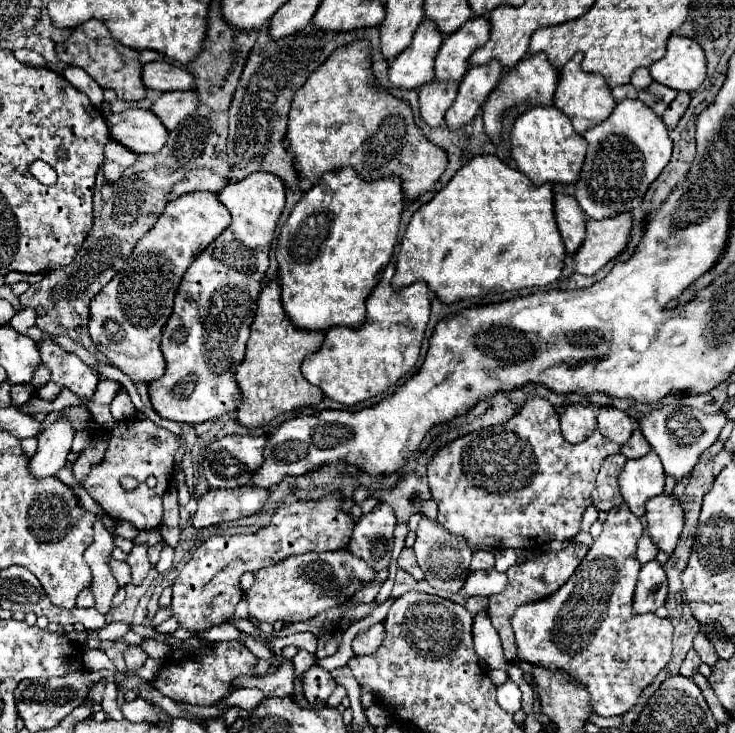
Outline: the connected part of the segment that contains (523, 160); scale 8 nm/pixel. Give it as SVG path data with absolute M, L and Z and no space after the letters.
M533 106L523 112L511 130L511 154L519 172L531 178L533 184L577 184L577 174L585 160L587 144L571 126L571 120L555 106Z

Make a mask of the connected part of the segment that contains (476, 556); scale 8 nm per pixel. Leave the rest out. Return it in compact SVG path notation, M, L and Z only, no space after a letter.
M477 550L473 552L473 558L471 558L471 572L477 572L477 570L493 570L493 564L495 564L495 558L493 558L493 552L485 552L485 550Z

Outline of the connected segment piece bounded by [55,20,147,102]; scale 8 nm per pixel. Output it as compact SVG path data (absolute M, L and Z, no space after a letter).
M89 20L77 28L71 30L69 38L55 44L55 54L63 64L73 64L83 68L101 88L111 88L117 92L117 98L127 102L139 102L145 98L145 84L141 80L141 62L139 62L139 50L119 44L111 38L109 30L99 20Z

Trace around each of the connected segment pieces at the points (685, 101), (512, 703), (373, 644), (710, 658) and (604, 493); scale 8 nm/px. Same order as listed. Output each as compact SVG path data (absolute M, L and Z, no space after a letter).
M679 92L677 94L677 98L669 104L669 108L665 110L665 114L663 114L663 122L665 122L665 126L669 128L669 130L673 130L675 126L677 126L677 122L679 122L679 118L685 114L685 110L687 110L687 106L689 106L689 94L687 92Z
M507 680L497 686L497 700L499 700L501 708L515 714L521 708L521 690L517 688L517 684L513 680Z
M383 622L371 626L369 630L365 630L363 634L359 634L353 640L353 654L355 656L369 656L369 654L377 652L381 642L383 642Z
M699 632L699 634L695 636L695 640L693 640L693 648L695 648L695 652L699 654L701 662L705 662L705 664L709 664L709 666L715 666L715 664L717 664L719 656L717 656L713 644L707 640L707 636L705 636L703 632Z
M615 454L615 456L607 456L601 464L601 470L597 474L597 484L595 490L591 494L593 498L593 506L599 512L609 512L611 508L617 508L617 504L623 502L621 492L619 492L619 484L617 484L617 476L621 472L621 468L625 466L627 458L623 454Z

